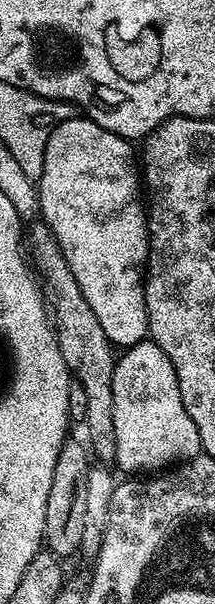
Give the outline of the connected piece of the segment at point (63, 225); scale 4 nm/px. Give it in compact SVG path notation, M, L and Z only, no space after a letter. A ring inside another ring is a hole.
M78 117L63 121L52 131L47 141L47 149L43 157L43 173L39 180L39 215L53 231L55 241L59 241L59 249L63 249L63 257L67 257L67 265L71 265L71 273L75 273L75 281L79 281L79 289L83 289L83 297L87 297L87 305L91 305L95 317L99 317L99 325L103 325L103 333L107 333L110 343L118 348L133 347L142 342L149 333L149 318L145 308L145 284L143 272L149 258L149 229L147 226L147 207L143 202L143 183L139 178L139 167L133 164L133 147L130 140L122 135L103 129L88 117Z

